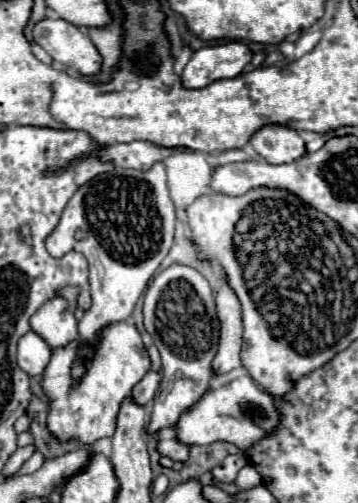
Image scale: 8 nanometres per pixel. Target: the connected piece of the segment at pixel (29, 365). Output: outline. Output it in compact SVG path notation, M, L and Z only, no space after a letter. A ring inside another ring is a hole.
M27 332L19 340L17 348L17 364L21 370L25 370L29 376L41 376L51 360L51 348L47 342L37 336L35 332Z

